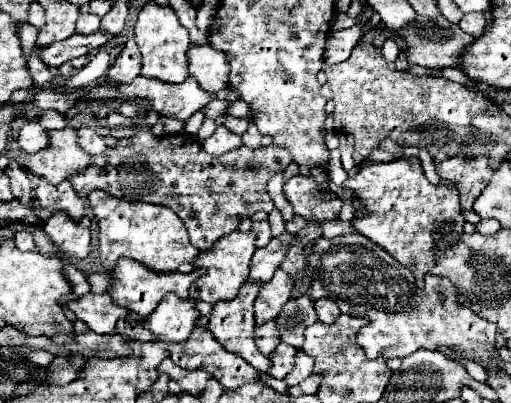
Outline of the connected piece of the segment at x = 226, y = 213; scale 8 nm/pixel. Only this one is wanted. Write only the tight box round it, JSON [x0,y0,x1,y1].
[70,129,290,251]

